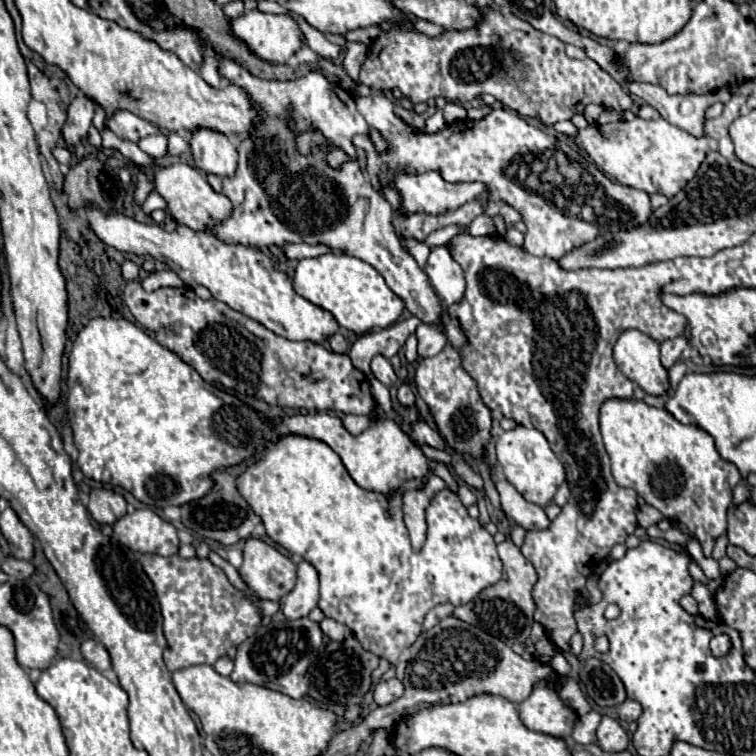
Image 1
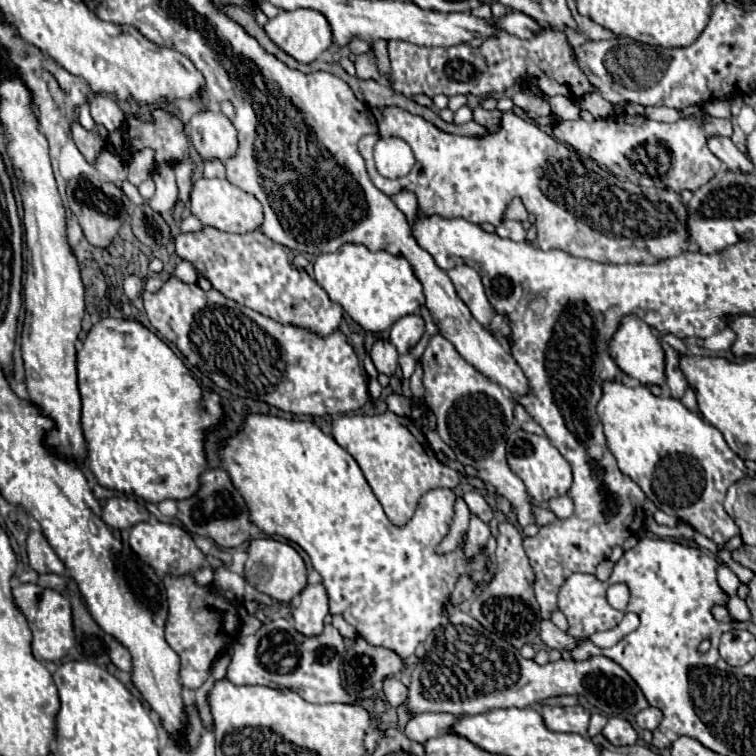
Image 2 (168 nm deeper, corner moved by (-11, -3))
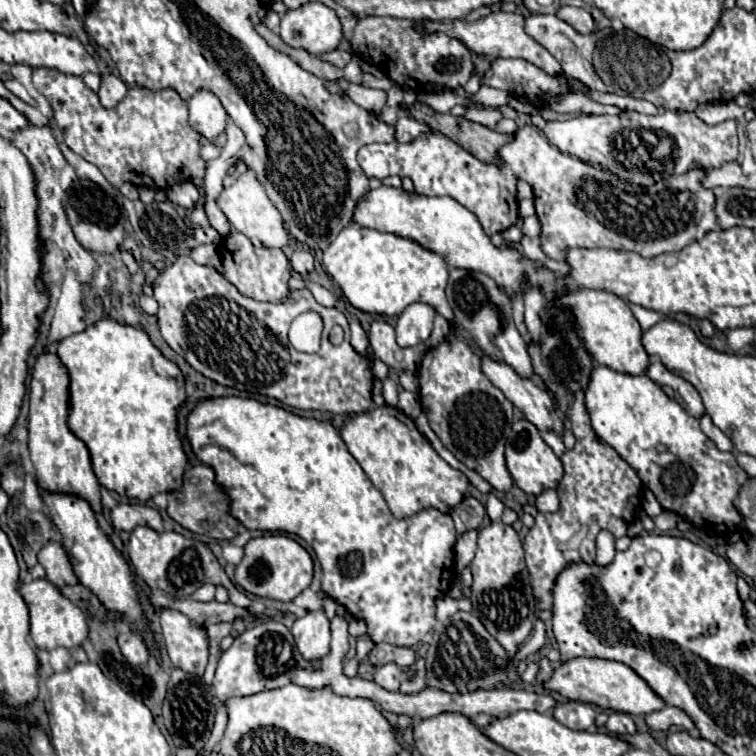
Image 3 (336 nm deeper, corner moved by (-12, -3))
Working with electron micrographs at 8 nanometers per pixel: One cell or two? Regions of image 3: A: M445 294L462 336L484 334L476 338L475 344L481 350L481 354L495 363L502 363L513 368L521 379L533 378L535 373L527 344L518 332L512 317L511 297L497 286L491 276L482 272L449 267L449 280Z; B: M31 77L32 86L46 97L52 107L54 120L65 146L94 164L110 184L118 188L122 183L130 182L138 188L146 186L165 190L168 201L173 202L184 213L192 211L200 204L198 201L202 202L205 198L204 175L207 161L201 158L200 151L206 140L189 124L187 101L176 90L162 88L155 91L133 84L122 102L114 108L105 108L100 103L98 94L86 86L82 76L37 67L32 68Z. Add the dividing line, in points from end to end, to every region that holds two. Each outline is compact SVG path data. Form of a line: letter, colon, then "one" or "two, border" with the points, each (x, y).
A: one
B: two, border (166, 191), (171, 185), (188, 180), (203, 198)

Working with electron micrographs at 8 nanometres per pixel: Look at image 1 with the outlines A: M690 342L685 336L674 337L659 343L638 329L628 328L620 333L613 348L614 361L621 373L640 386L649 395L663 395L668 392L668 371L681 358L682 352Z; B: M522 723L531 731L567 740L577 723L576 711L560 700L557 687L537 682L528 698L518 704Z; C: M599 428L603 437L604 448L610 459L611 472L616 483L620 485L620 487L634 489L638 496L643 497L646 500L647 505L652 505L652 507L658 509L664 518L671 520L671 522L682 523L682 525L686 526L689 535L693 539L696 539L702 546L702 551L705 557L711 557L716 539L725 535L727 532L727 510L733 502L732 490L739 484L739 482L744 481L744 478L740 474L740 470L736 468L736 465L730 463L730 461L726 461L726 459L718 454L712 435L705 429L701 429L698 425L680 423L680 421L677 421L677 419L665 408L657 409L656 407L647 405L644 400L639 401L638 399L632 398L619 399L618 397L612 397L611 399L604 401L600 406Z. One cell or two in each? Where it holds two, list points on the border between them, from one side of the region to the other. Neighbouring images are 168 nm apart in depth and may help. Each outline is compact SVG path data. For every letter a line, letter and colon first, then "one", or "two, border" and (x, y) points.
A: two, border (659, 343), (659, 359), (666, 370)
B: one
C: one

